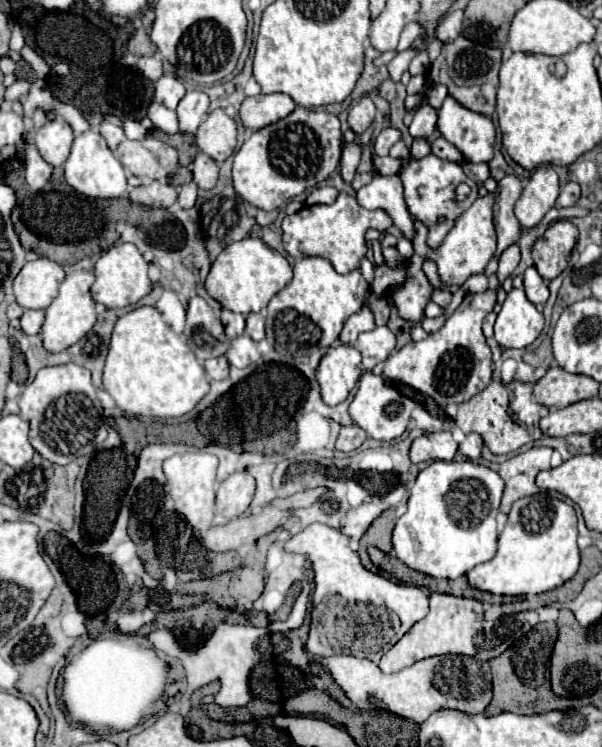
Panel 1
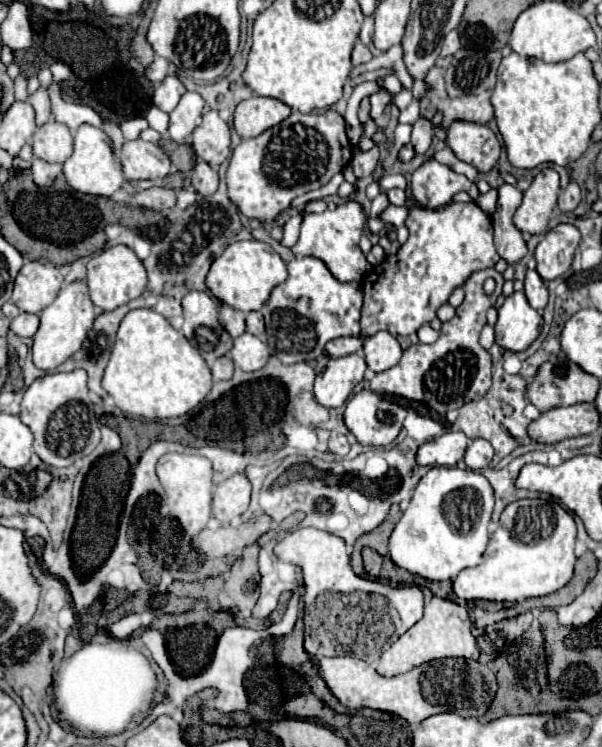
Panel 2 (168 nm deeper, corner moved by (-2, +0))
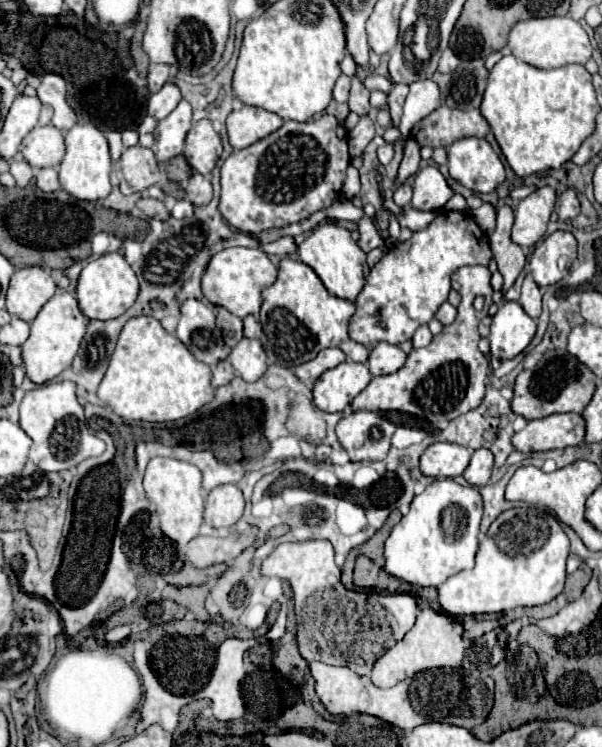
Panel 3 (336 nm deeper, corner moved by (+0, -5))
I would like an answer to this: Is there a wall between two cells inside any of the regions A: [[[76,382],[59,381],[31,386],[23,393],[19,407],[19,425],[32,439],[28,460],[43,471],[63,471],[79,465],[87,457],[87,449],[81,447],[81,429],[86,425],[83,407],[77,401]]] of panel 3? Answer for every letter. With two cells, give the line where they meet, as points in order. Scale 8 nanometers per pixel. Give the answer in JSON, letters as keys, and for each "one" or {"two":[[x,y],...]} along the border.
{"A":"one"}

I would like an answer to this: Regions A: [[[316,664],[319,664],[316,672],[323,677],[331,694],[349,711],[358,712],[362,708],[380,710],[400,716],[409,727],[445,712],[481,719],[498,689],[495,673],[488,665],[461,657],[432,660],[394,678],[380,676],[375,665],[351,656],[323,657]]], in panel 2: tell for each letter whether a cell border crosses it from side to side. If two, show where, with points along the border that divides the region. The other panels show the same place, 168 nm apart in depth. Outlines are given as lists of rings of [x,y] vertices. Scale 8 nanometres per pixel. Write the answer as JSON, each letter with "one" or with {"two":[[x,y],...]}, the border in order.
{"A":"one"}

